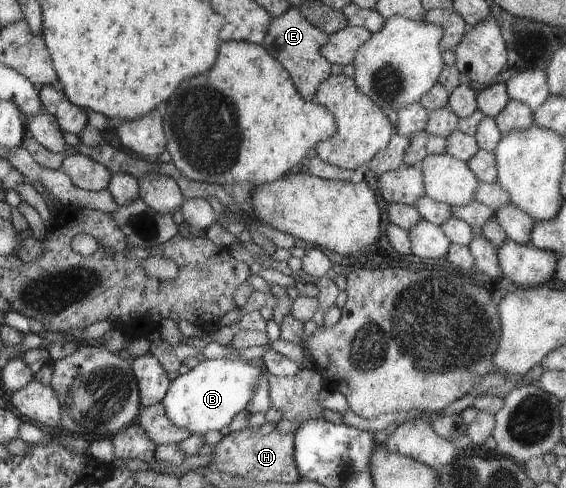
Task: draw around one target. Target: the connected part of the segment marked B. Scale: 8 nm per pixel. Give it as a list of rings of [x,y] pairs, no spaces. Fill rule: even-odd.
[[[242,356],[202,360],[186,374],[177,374],[161,401],[170,421],[193,434],[222,429],[250,403],[263,369]]]

